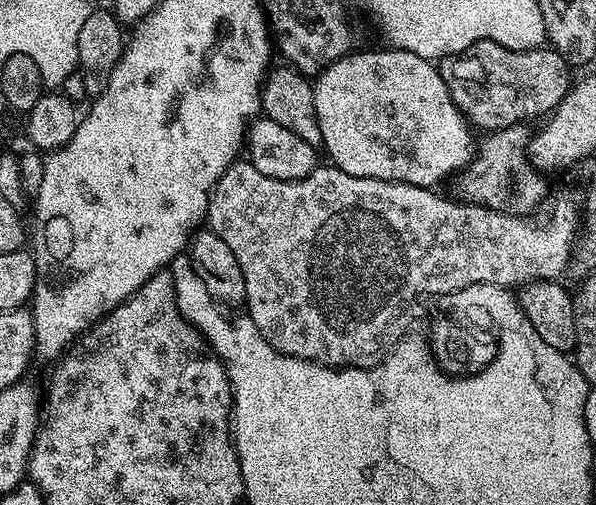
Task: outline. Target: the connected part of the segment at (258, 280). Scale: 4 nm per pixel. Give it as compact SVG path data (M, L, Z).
M238 160L232 162L227 169L223 172L223 176L213 185L213 193L209 196L209 213L207 215L208 229L214 230L219 236L219 240L223 240L227 244L227 248L231 248L232 254L235 256L235 260L239 260L239 268L243 268L243 280L247 284L247 296L244 300L244 305L249 306L247 310L248 318L253 321L259 328L259 332L263 337L275 347L279 352L283 352L287 356L295 356L296 358L302 358L308 362L318 362L324 366L336 366L338 368L356 368L359 370L366 370L372 366L379 365L380 362L385 361L385 358L395 348L395 344L402 336L405 335L405 331L409 329L411 322L410 319L405 319L405 305L408 302L413 302L417 298L417 294L433 294L432 296L440 296L442 294L454 294L456 290L462 290L468 286L504 286L506 288L521 288L528 282L547 281L549 279L557 280L566 273L567 267L573 257L573 244L577 240L579 233L579 202L573 198L557 198L553 203L550 201L549 206L549 222L536 222L533 216L522 216L520 213L506 212L504 210L492 210L486 206L475 206L471 202L464 200L456 200L452 202L449 198L440 198L439 195L433 194L432 189L423 186L412 186L406 182L388 182L387 180L375 180L374 178L360 178L359 176L351 176L347 172L340 170L338 166L332 164L318 164L312 172L310 172L305 178L299 180L275 180L271 176L263 176L263 172L259 172L259 168L255 168L253 163L248 160Z

